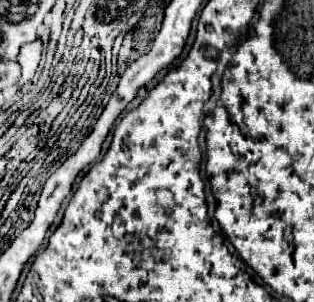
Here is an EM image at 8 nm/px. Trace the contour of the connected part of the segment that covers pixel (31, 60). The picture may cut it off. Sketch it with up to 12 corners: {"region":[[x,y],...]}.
{"region":[[41,41],[21,45],[19,87],[27,85],[41,61]]}

